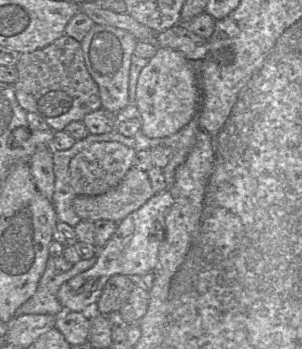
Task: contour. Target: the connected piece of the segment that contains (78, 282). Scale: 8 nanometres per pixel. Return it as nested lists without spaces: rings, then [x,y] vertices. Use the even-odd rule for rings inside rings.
[[[170,191],[151,197],[143,206],[118,222],[115,232],[105,246],[98,248],[97,260],[88,270],[64,282],[57,293],[64,311],[90,312],[108,279],[116,274],[139,278],[153,273],[158,260],[161,242],[164,240],[165,219],[173,204]]]

